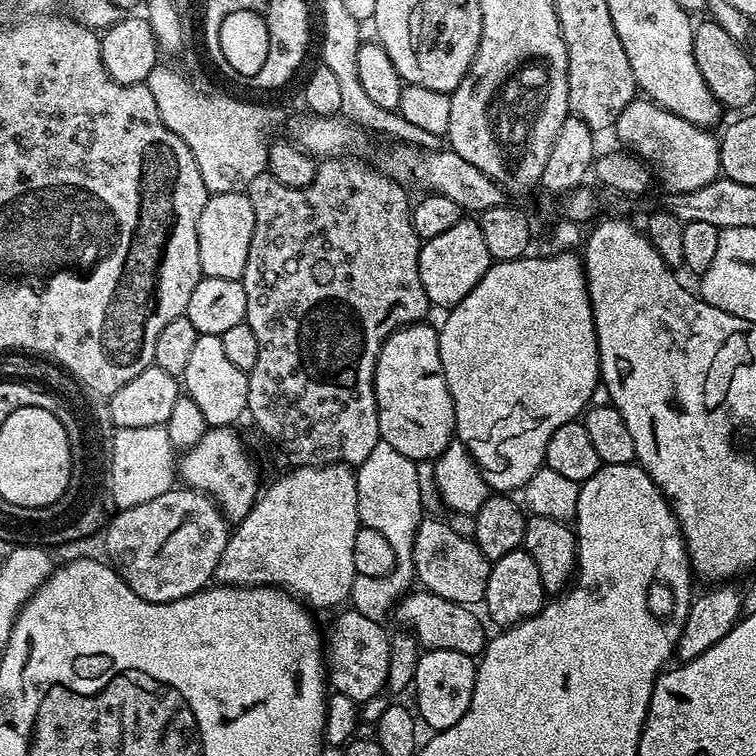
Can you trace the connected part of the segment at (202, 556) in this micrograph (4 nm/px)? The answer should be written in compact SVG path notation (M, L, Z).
M174 486L166 494L158 494L158 498L142 502L142 506L121 508L107 521L102 532L104 548L108 551L107 563L116 569L138 598L155 604L174 602L209 587L216 575L218 558L222 558L222 550L226 550L229 535L229 521L225 520L217 504L204 492L187 486Z

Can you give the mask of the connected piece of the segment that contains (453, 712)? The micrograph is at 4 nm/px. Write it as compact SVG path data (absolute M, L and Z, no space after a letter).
M427 649L419 653L411 691L416 692L414 712L433 733L446 730L470 710L470 698L474 698L477 661L458 650Z

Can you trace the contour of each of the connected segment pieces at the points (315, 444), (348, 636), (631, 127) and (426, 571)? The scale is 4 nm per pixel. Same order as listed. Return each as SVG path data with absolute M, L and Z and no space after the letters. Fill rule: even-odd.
M345 154L345 155L342 155L342 156L330 156L330 157L327 157L327 158L324 158L324 159L321 159L321 160L320 160L320 161L319 161L319 163L317 163L317 166L316 166L316 173L315 173L315 174L314 174L314 182L310 182L310 186L302 186L302 187L301 187L301 188L295 188L295 187L294 187L294 186L282 186L282 182L278 182L278 178L274 178L274 177L273 177L273 176L269 176L269 175L267 175L267 174L265 174L265 175L262 175L262 176L259 176L259 177L258 177L258 178L254 178L254 182L250 182L250 186L249 186L249 187L248 187L248 190L247 190L247 194L248 194L248 197L249 197L249 198L250 198L250 202L251 202L251 203L252 203L252 205L253 205L253 206L254 206L254 238L250 238L250 254L246 254L246 270L245 270L245 271L244 271L244 274L243 274L243 277L242 277L242 283L243 283L243 285L244 285L244 289L245 289L245 290L246 290L246 314L245 314L245 315L244 315L244 319L245 319L245 321L246 321L246 322L247 322L247 323L248 323L248 325L249 325L249 326L250 326L250 330L254 330L254 338L258 338L258 362L254 362L254 370L253 370L253 371L252 371L252 372L250 372L250 373L248 373L248 407L247 407L247 409L246 409L246 412L247 412L247 415L248 415L248 416L249 416L249 417L250 417L250 416L251 416L251 415L252 415L252 420L253 420L253 422L254 422L254 423L256 423L256 424L257 424L257 426L258 426L258 427L260 427L260 432L261 432L261 434L262 434L262 435L264 435L264 436L265 436L265 438L266 438L266 439L268 439L268 440L273 440L273 442L274 442L274 443L276 443L276 444L277 444L277 446L278 446L278 447L280 447L280 448L281 448L281 450L282 450L282 451L284 451L284 456L285 456L285 458L286 458L286 459L288 459L288 460L289 460L289 462L290 462L290 463L289 463L289 465L292 465L292 466L299 466L299 467L301 467L301 468L305 468L305 467L306 467L306 466L322 466L322 465L323 465L323 464L346 464L346 465L349 465L349 466L359 466L359 465L360 465L360 464L362 464L362 463L363 463L363 462L365 462L365 460L366 460L366 458L368 458L368 457L369 457L369 455L370 455L370 450L373 450L373 449L374 449L374 446L375 446L375 444L376 444L376 443L378 443L378 442L380 442L380 441L381 441L381 438L380 438L380 427L379 427L379 426L378 426L378 410L377 410L377 409L376 409L376 391L375 391L375 390L374 390L374 374L375 374L375 373L376 373L376 363L377 363L377 362L378 362L378 354L379 354L379 353L380 353L380 351L381 351L381 350L382 350L382 346L383 346L383 345L384 345L384 343L385 343L385 342L386 342L386 338L390 338L390 334L391 334L391 333L392 333L392 332L396 332L396 331L397 331L397 330L398 330L398 329L400 329L400 328L405 328L405 327L406 327L406 325L408 325L408 324L418 324L418 323L421 323L421 321L423 321L423 320L424 320L424 319L425 319L425 317L427 317L427 316L424 316L424 315L426 315L426 314L427 314L427 312L428 312L428 311L430 311L430 305L429 305L429 302L428 302L428 295L427 295L427 294L426 294L426 290L422 290L422 278L421 278L421 277L420 277L420 275L419 275L419 274L418 274L418 258L419 258L419 257L420 257L420 245L421 245L421 243L422 243L422 241L421 241L421 240L420 240L420 239L419 239L419 238L418 238L418 234L414 234L414 226L413 226L413 225L412 225L412 204L411 204L411 203L410 203L410 199L409 199L409 200L408 200L408 196L407 196L407 194L406 194L406 193L404 193L404 192L407 192L407 191L406 191L406 188L405 188L405 185L402 185L402 184L399 184L399 183L397 183L397 181L396 181L396 180L393 180L393 179L392 179L392 177L391 177L391 176L386 176L386 175L384 175L384 173L383 173L383 171L381 171L381 169L380 169L380 168L379 168L379 167L376 167L376 168L371 168L371 166L370 166L370 165L368 165L368 164L363 164L363 162L362 162L362 161L360 161L360 160L356 160L356 159L360 159L360 158L353 158L353 157L352 157L352 156L351 156L351 155L348 155L348 154Z
M347 610L326 632L326 680L332 692L346 694L357 705L385 691L386 674L390 670L390 632L383 623L371 621L365 614Z
M647 98L632 100L618 114L614 125L614 133L652 169L655 179L660 180L669 192L689 192L698 190L721 175L720 141L706 128L699 128L686 118L678 118L678 114L668 112L652 103ZM629 144L629 145L628 145Z
M424 518L414 535L413 570L421 589L450 602L476 606L486 594L491 563L484 557L475 539L458 534L443 519Z

